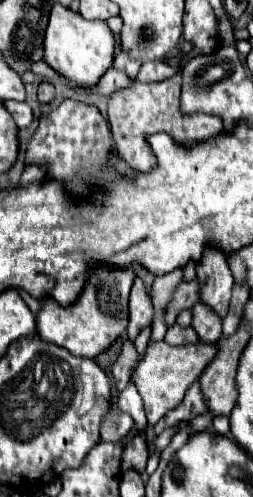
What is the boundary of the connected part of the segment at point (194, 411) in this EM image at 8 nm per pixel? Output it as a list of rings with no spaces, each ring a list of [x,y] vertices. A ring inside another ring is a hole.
[[[194,383],[194,385],[190,387],[190,391],[186,393],[184,401],[182,401],[178,407],[170,409],[170,411],[164,415],[166,427],[176,425],[178,421],[190,421],[190,419],[206,413],[206,409],[208,409],[208,407],[206,407],[206,399],[204,399],[204,395],[202,395],[202,391],[200,391],[200,385]]]

